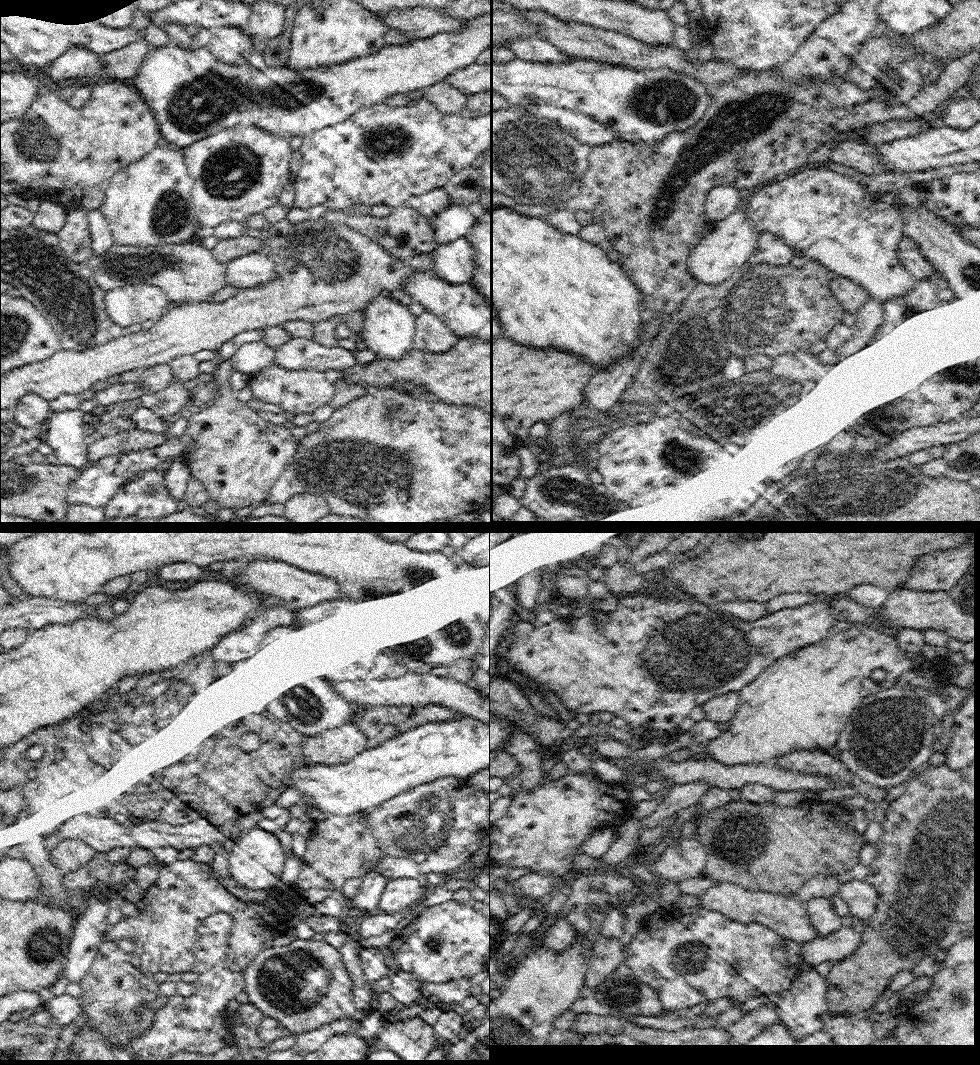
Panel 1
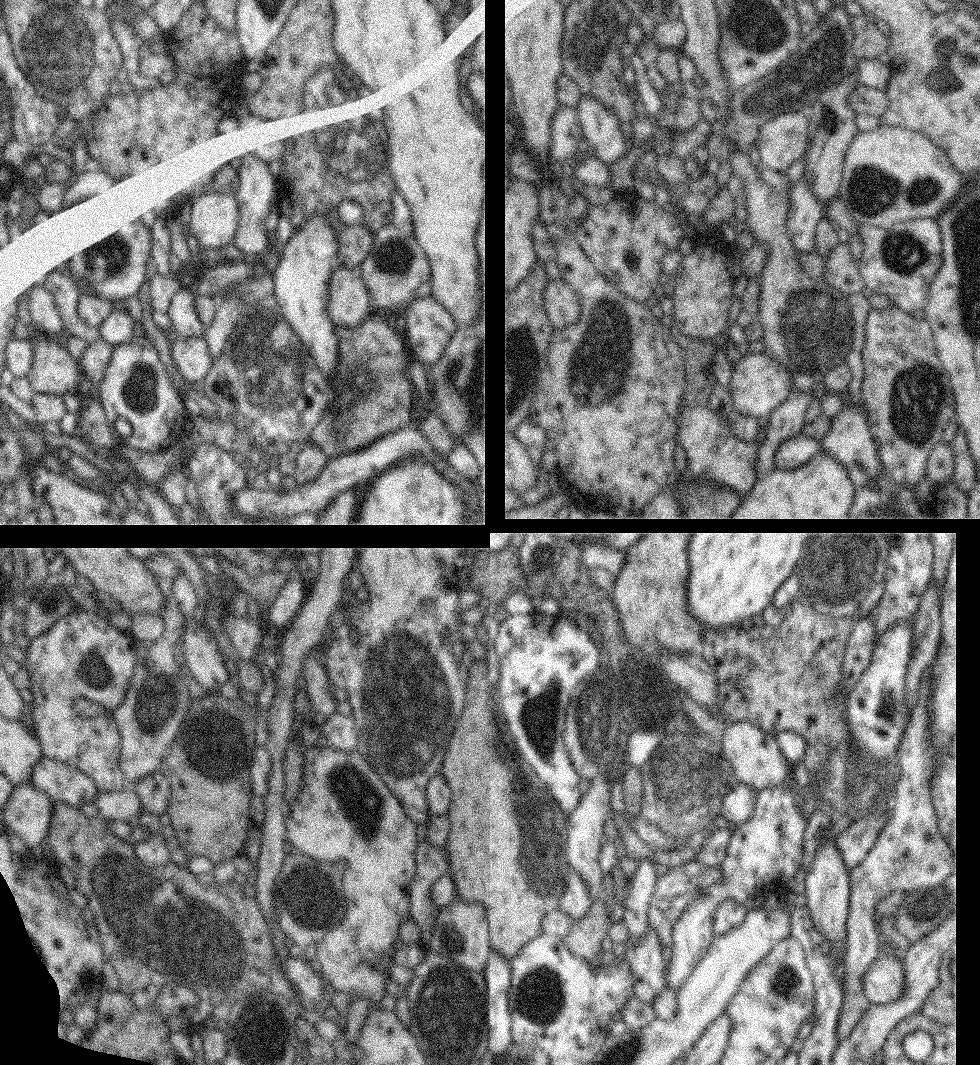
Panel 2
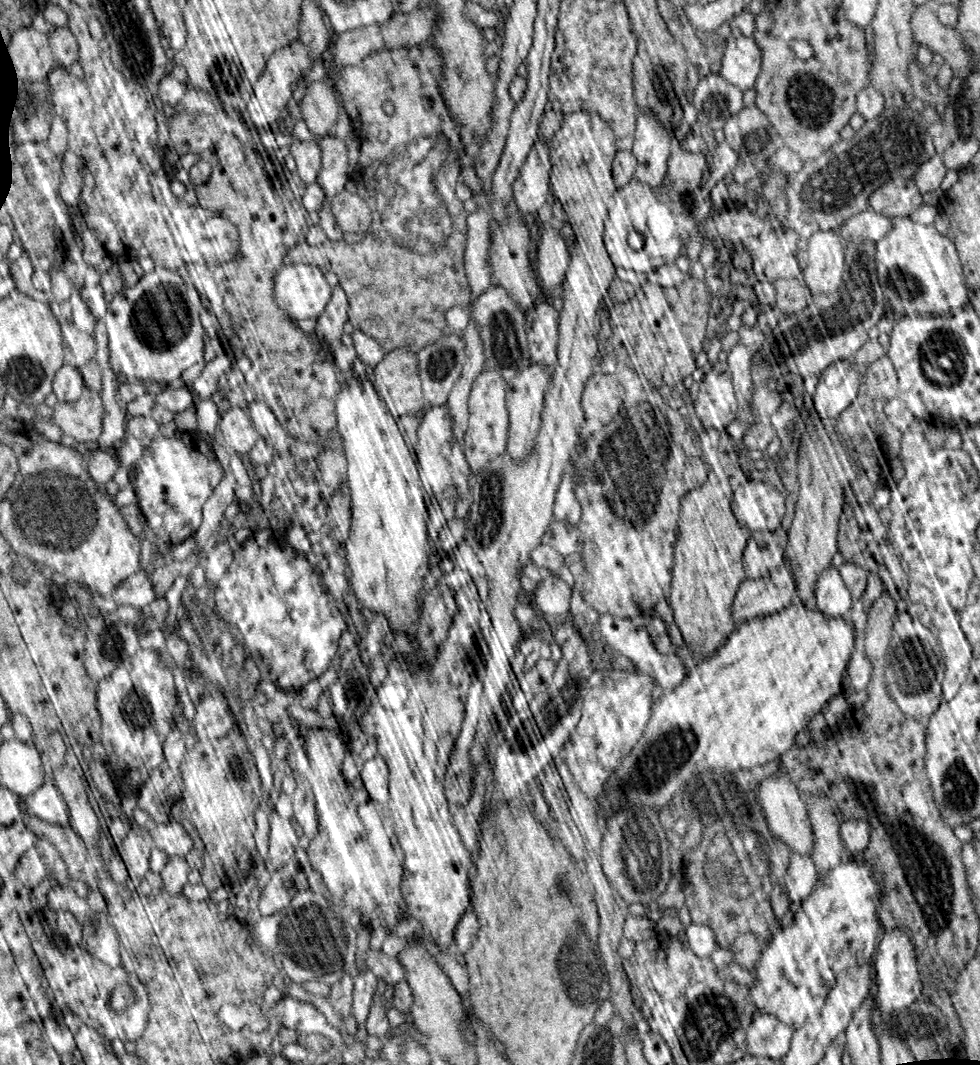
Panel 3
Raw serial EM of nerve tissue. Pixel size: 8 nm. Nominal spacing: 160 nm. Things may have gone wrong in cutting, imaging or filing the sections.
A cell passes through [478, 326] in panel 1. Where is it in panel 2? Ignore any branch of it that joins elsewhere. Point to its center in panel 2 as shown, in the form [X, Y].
[786, 422]

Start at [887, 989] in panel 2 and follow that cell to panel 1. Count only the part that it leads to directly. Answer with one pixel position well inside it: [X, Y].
[962, 113]

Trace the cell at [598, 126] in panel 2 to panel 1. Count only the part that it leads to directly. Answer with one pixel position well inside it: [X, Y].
[99, 481]

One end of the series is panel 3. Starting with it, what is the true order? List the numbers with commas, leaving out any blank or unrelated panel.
3, 1, 2

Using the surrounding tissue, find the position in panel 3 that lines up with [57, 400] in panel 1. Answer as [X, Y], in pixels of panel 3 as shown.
[738, 163]

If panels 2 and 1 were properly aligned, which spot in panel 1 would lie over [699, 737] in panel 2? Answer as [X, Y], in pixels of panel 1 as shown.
[724, 302]

